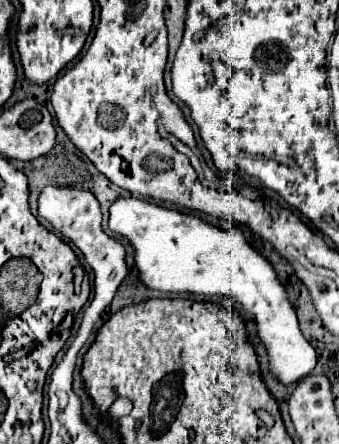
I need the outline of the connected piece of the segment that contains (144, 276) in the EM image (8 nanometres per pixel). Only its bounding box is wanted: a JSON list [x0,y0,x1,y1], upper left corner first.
[109,198,317,388]

